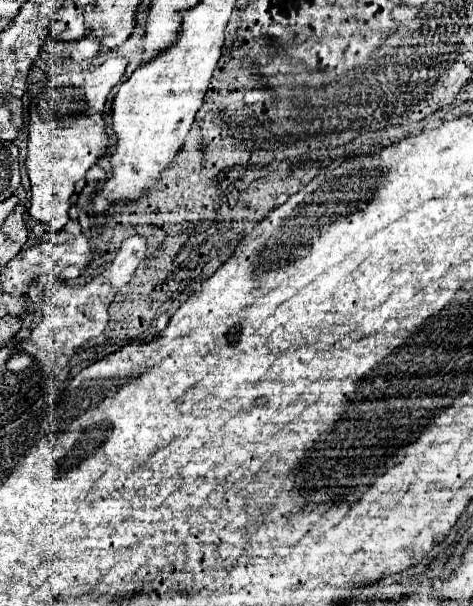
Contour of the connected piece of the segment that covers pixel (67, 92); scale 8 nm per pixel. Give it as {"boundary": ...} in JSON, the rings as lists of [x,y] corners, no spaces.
{"boundary":[[[112,57],[100,67],[44,77],[30,85],[30,125],[26,169],[32,183],[32,217],[49,225],[54,232],[70,221],[70,197],[86,171],[104,155],[108,137],[104,133],[104,105],[112,87],[122,79],[126,57]]]}

